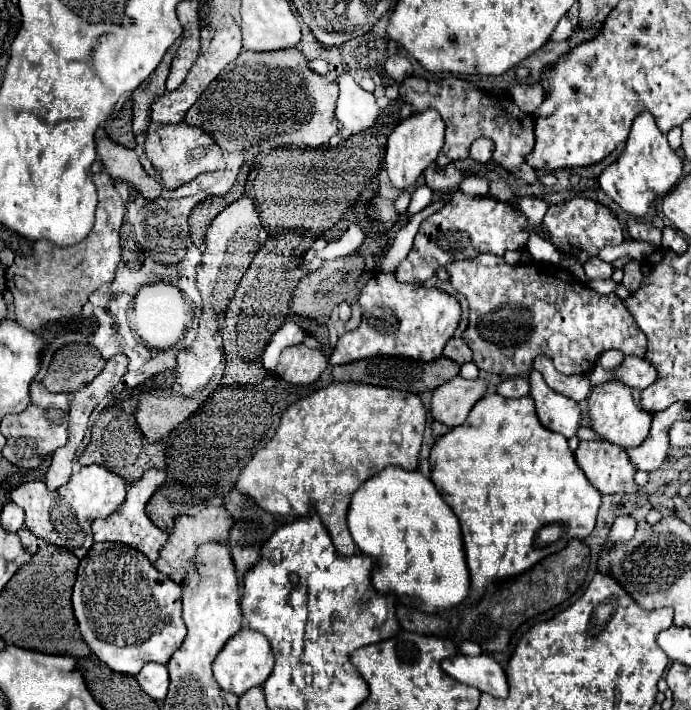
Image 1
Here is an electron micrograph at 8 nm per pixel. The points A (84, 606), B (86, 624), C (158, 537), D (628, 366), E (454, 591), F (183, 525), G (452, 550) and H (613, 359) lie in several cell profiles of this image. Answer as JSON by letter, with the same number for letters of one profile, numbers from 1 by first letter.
{"A":1,"B":1,"C":2,"D":3,"E":4,"F":5,"G":4,"H":6}

